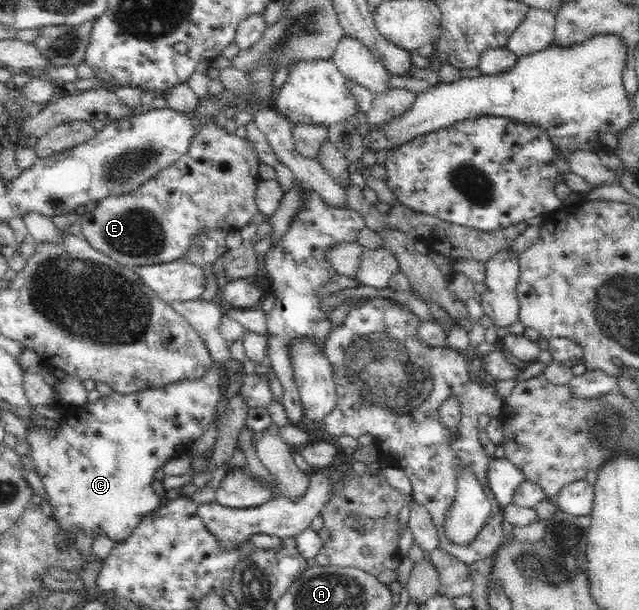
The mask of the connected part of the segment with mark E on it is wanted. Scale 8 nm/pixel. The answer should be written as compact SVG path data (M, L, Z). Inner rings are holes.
M210 117L210 120L206 120L202 126L199 128L199 134L192 137L188 152L178 160L176 164L172 164L170 168L158 172L156 176L147 180L138 190L130 192L130 194L124 194L124 196L110 196L110 198L104 198L101 200L93 211L85 212L81 218L81 226L84 238L90 243L93 249L98 250L98 252L104 253L109 256L112 260L119 262L127 267L149 265L154 263L162 263L173 261L184 253L187 253L189 249L190 241L192 237L199 233L200 229L204 227L228 227L231 230L239 230L245 224L252 221L252 218L258 214L258 205L256 204L256 190L259 181L259 154L256 151L256 147L252 145L252 141L248 137L241 138L236 136L233 132L229 132L225 126L218 126L218 124Z

